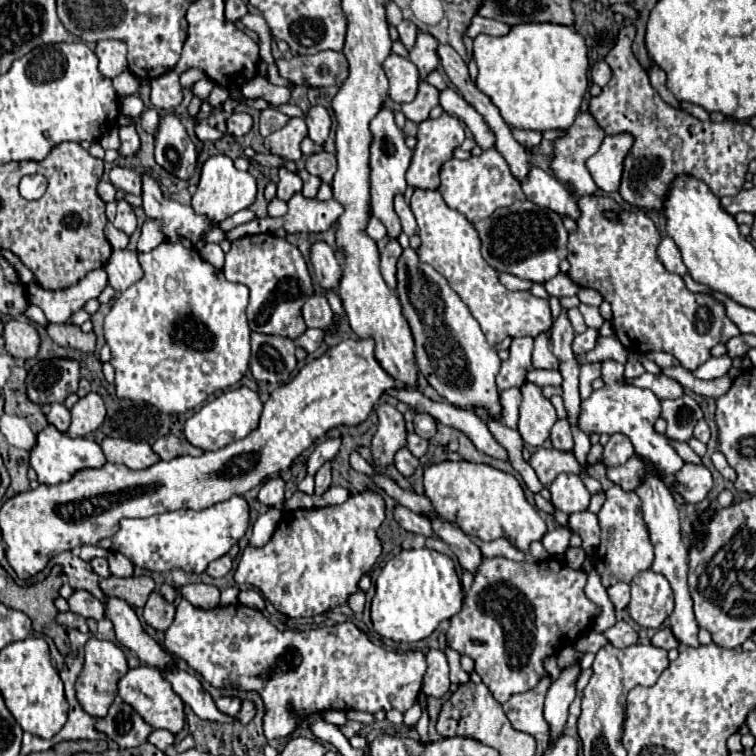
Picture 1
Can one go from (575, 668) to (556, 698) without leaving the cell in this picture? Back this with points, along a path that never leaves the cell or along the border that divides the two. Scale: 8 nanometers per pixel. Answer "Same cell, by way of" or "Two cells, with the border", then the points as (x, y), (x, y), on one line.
Same cell, by way of (562, 683)

